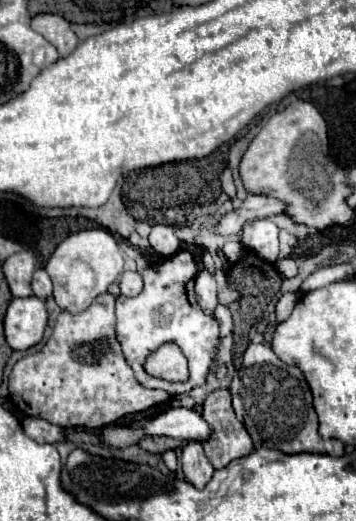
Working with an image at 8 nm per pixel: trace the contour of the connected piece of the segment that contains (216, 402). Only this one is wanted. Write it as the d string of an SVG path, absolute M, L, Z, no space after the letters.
M218 388L214 392L208 394L208 398L204 400L204 408L202 408L202 418L210 424L210 438L202 442L204 446L204 452L206 452L206 458L210 460L210 464L220 470L220 468L226 468L232 460L236 458L244 458L248 456L252 450L254 450L254 442L250 438L250 434L246 432L244 424L234 416L234 410L232 410L232 396L230 396L230 390L228 388Z

